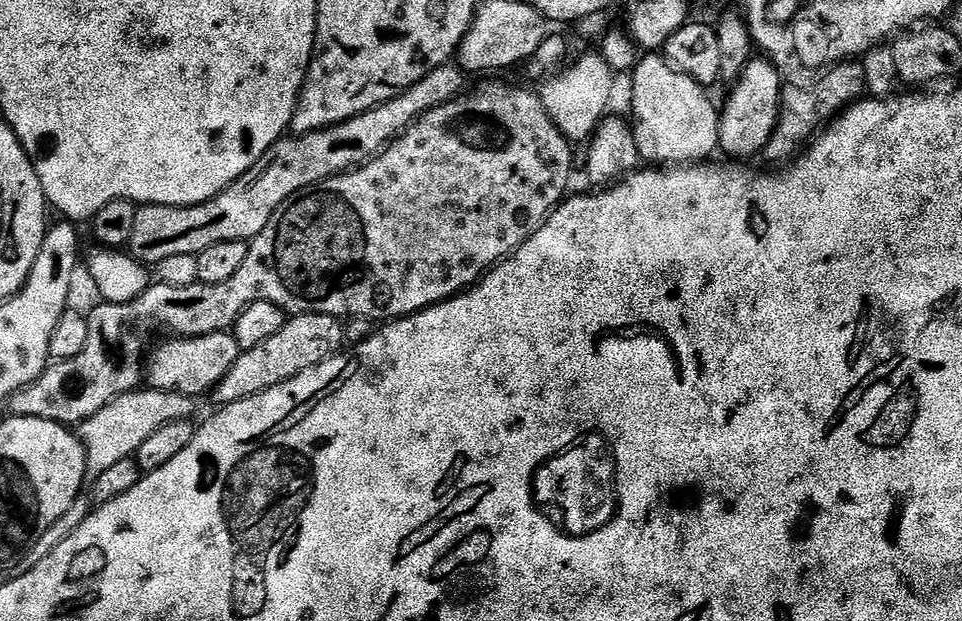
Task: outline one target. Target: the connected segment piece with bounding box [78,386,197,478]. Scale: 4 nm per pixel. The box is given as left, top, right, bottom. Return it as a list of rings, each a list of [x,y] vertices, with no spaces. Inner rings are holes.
[[[151,386],[114,398],[110,406],[102,406],[98,414],[86,418],[84,423],[79,425],[78,435],[84,443],[84,453],[88,459],[88,476],[95,478],[117,462],[133,459],[142,442],[146,442],[146,438],[150,438],[154,430],[158,430],[166,422],[189,419],[196,404],[193,397],[160,392]]]

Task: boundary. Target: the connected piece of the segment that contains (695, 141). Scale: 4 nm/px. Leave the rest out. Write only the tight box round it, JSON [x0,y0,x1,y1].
[630,54,720,166]

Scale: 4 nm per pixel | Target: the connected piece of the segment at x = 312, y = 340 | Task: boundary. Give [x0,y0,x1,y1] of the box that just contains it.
[211,312,345,406]

